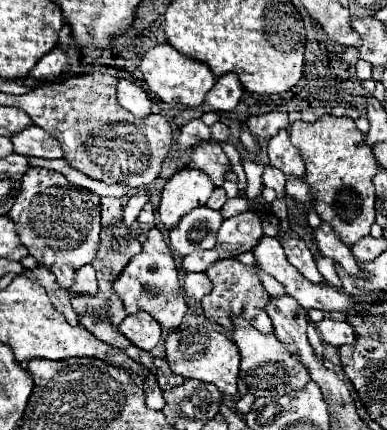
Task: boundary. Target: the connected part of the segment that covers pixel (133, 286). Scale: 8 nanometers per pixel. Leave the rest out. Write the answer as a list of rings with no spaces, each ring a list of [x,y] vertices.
[[[158,227],[148,231],[146,241],[142,243],[142,251],[132,257],[132,261],[124,267],[124,271],[116,277],[112,291],[124,301],[124,309],[128,315],[138,311],[150,313],[164,329],[176,329],[182,323],[182,317],[188,309],[188,299],[182,293],[178,269],[174,265],[174,257],[170,247],[164,241],[164,235]]]

